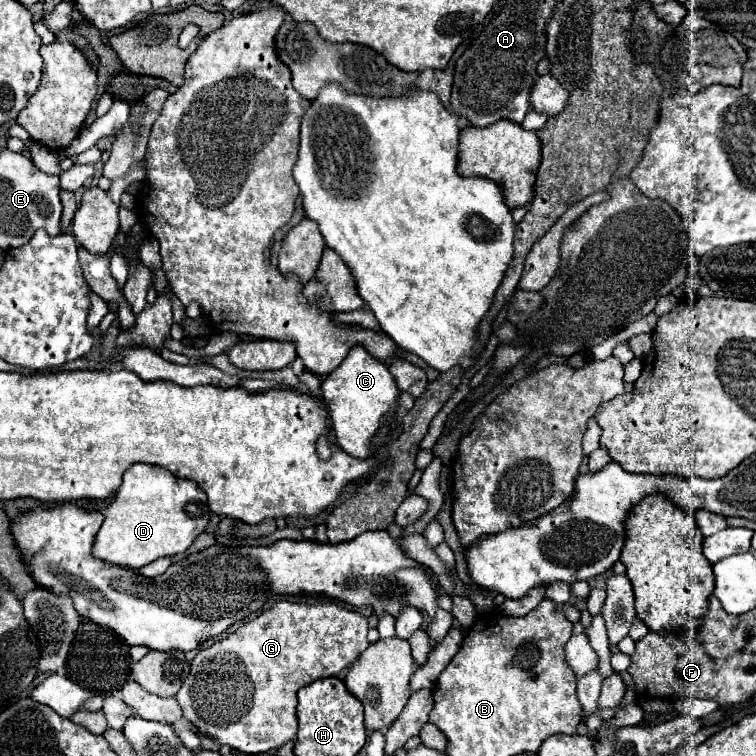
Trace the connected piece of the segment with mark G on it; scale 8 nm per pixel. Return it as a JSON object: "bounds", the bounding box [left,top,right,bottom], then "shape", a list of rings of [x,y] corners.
{"bounds":[176,602,368,754],"shape":[[[276,602],[270,610],[264,610],[254,620],[242,624],[228,638],[214,642],[210,648],[198,652],[190,666],[190,674],[184,686],[178,690],[176,700],[184,712],[184,718],[192,722],[198,732],[228,744],[244,754],[262,754],[272,748],[280,748],[290,742],[298,732],[296,692],[320,678],[330,678],[348,668],[368,648],[368,620],[358,612],[350,612],[336,604],[296,604]]]}

